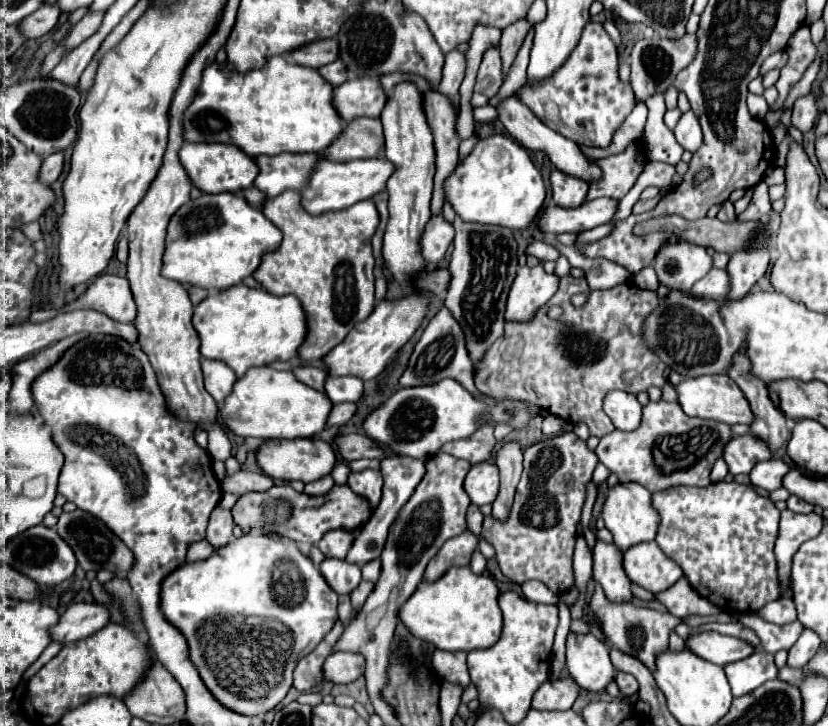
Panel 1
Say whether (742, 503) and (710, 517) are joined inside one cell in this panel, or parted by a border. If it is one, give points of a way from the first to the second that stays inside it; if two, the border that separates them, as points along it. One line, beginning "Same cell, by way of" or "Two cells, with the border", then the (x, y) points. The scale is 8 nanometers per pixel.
Same cell, by way of (742, 505), (721, 521)

